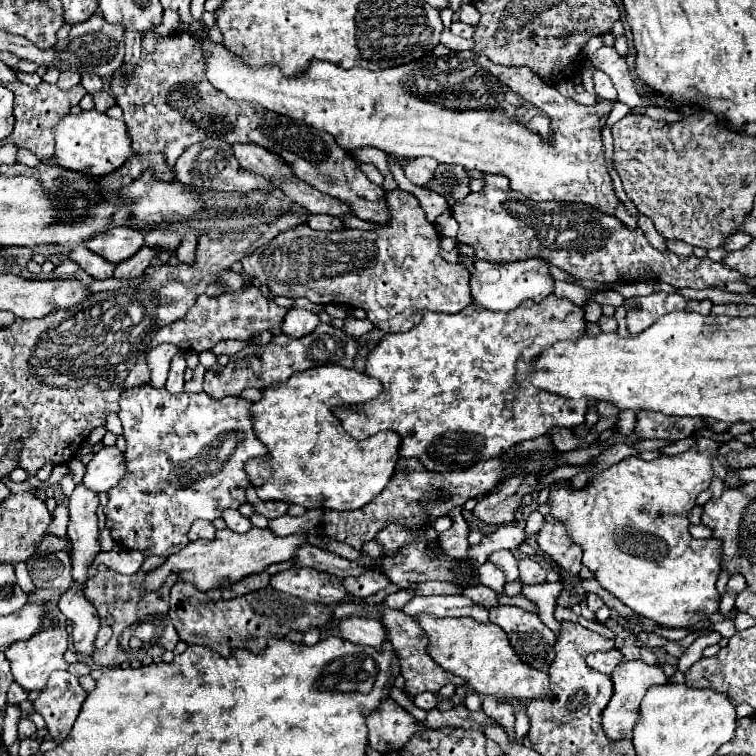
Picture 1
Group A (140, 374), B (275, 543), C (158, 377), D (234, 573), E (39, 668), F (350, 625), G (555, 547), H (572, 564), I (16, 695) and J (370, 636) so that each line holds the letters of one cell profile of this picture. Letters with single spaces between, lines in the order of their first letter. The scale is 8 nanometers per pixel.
A
B D
C
E
F J
G H
I

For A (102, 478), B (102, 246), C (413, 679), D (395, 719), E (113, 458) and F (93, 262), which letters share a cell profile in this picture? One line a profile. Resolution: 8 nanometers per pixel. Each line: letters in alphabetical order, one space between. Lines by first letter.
A E
B
C
D
F

